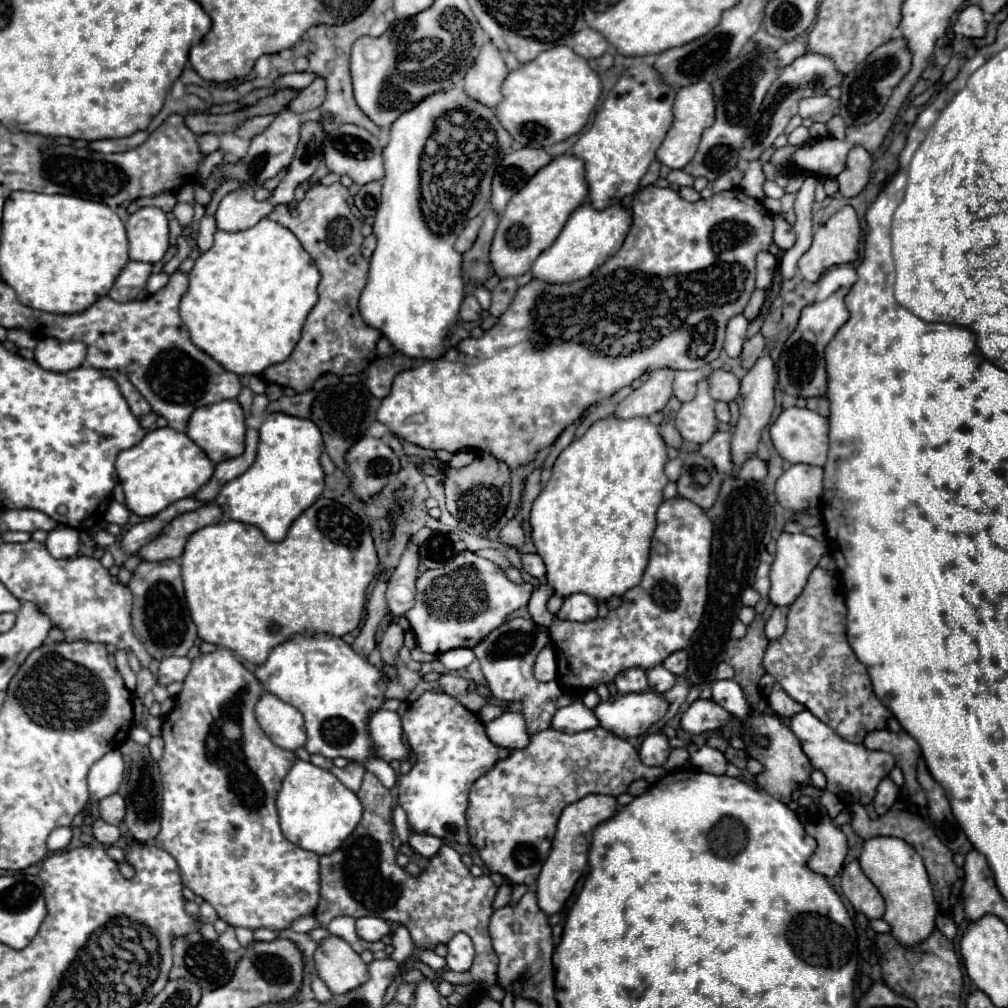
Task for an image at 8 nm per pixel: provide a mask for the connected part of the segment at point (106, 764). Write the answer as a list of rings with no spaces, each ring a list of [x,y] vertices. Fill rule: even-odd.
[[[113,750],[109,754],[105,754],[101,760],[97,760],[87,776],[89,782],[89,796],[93,802],[99,802],[111,794],[117,792],[121,778],[123,778],[123,758],[119,750]]]

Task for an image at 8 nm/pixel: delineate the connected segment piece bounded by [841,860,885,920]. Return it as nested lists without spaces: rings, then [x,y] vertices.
[[[853,860],[845,864],[841,874],[841,890],[845,898],[853,904],[853,908],[865,914],[869,920],[881,918],[885,912],[885,902],[873,882],[863,874],[859,862]]]

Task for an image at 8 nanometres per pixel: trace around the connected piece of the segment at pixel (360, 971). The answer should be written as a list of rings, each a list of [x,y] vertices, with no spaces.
[[[329,936],[319,942],[315,954],[315,968],[321,980],[333,994],[343,994],[367,980],[367,964],[359,954],[339,936]]]

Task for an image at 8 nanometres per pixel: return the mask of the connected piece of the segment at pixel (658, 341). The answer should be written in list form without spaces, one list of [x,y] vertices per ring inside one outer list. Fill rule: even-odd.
[[[645,186],[633,196],[631,214],[633,214],[633,224],[625,236],[621,250],[613,258],[609,258],[601,268],[597,268],[589,278],[577,280],[573,284],[559,284],[559,286],[547,284],[541,280],[531,280],[529,284],[521,286],[509,310],[481,338],[461,340],[455,348],[449,348],[441,358],[425,360],[423,364],[397,374],[397,378],[393,380],[391,392],[381,400],[381,406],[377,410],[377,420],[385,424],[391,434],[395,434],[397,438],[405,438],[407,442],[415,446],[429,448],[429,450],[449,450],[449,452],[457,452],[463,448],[469,448],[475,454],[479,454],[479,450],[491,452],[497,460],[505,462],[509,468],[519,468],[531,462],[539,450],[551,446],[559,438],[559,434],[581,416],[581,412],[587,406],[593,406],[609,398],[623,386],[629,386],[641,374],[663,368],[663,366],[669,366],[673,370],[695,370],[715,360],[719,352],[723,350],[723,338],[725,338],[725,328],[729,318],[743,312],[743,308],[747,306],[755,290],[755,256],[757,252],[769,250],[769,246],[773,244],[773,214],[765,210],[765,206],[759,200],[747,196],[743,190],[737,190],[737,188],[725,190],[707,200],[701,198],[697,202],[685,202],[679,196],[679,192],[671,188],[657,188],[657,186]]]

